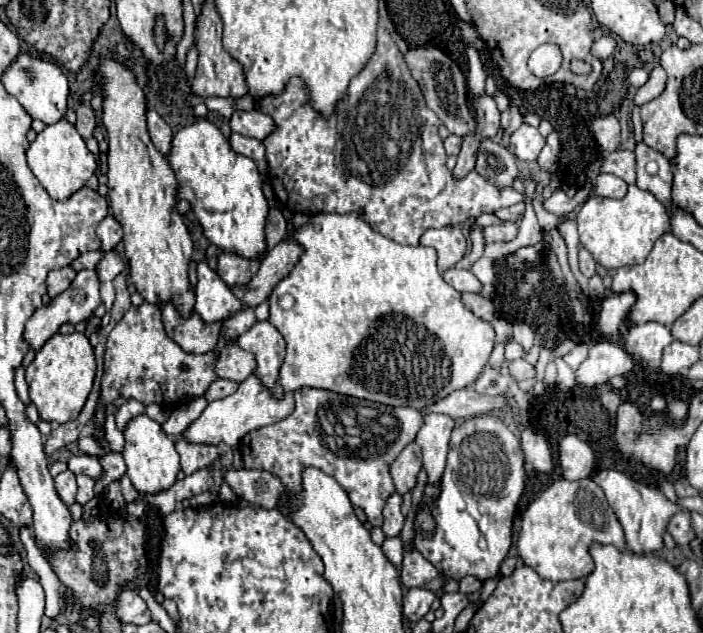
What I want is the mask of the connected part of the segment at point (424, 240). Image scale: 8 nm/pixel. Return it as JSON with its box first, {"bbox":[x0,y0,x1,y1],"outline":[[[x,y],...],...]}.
{"bbox":[421,227,467,273],"outline":[[[441,227],[441,229],[427,229],[421,235],[421,245],[433,247],[439,253],[437,267],[441,273],[455,267],[455,263],[467,251],[467,239],[459,227]]]}

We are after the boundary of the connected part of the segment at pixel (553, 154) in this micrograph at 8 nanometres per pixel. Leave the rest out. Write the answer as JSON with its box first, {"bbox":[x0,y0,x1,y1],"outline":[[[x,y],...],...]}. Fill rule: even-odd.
{"bbox":[537,131,560,173],"outline":[[[553,131],[546,138],[546,143],[540,152],[537,159],[538,163],[543,169],[547,169],[549,173],[557,169],[557,155],[560,152],[560,139],[559,135]]]}

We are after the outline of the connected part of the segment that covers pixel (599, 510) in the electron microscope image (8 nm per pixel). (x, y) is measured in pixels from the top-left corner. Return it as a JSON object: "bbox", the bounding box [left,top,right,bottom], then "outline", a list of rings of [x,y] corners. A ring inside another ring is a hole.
{"bbox":[517,477,627,581],"outline":[[[591,477],[581,481],[557,479],[523,513],[517,539],[519,557],[533,567],[539,577],[549,581],[567,581],[587,577],[593,569],[589,547],[593,543],[627,549],[623,527],[609,507],[603,489]]]}

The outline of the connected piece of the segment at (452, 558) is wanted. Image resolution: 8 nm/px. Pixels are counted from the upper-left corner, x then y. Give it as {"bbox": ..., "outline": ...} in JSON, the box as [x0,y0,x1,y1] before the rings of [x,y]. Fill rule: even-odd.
{"bbox":[413,415,527,579],"outline":[[[481,415],[465,419],[459,427],[455,427],[449,447],[451,449],[443,483],[440,483],[439,499],[432,511],[436,522],[435,535],[429,539],[417,533],[413,543],[427,561],[431,561],[443,575],[451,579],[461,579],[465,575],[473,575],[477,579],[491,579],[497,575],[499,565],[507,557],[507,551],[511,547],[513,515],[527,481],[525,457],[519,447],[519,437],[499,417]]]}

